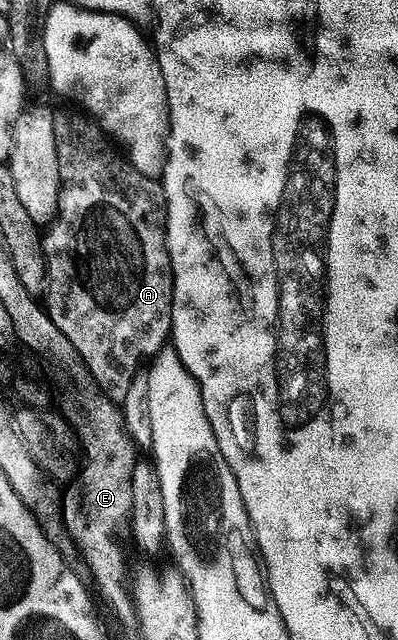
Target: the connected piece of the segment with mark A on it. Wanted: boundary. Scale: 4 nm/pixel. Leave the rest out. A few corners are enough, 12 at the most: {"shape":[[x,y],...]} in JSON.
{"shape":[[54,112],[43,304],[118,403],[173,332],[165,186]]}

